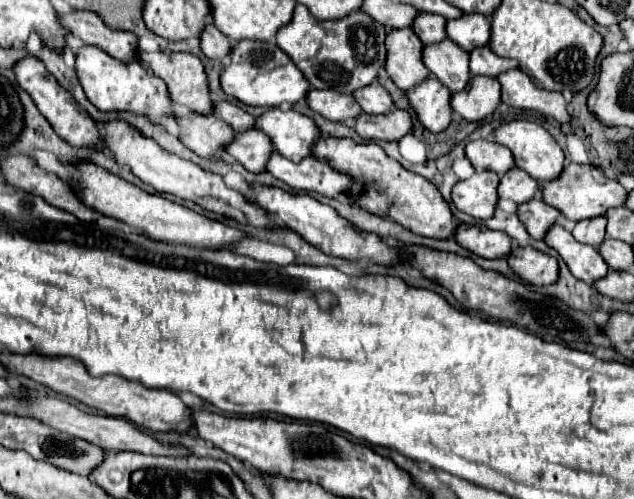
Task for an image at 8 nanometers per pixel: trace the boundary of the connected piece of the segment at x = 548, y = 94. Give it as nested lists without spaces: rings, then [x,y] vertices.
[[[512,69],[498,77],[502,85],[502,101],[516,109],[538,111],[546,117],[556,119],[558,123],[570,123],[568,103],[562,93],[540,89],[532,83],[532,79],[520,69]]]

